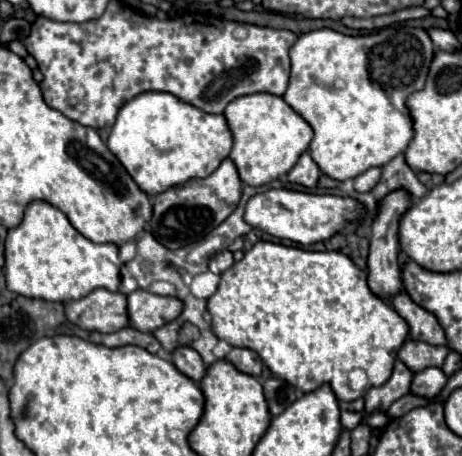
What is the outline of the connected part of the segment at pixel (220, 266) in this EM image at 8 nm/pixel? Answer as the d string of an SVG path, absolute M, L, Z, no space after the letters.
M221 250L221 252L217 252L217 254L213 254L213 256L209 258L207 268L209 268L213 274L221 274L221 272L225 272L227 268L231 268L231 264L233 264L233 254L231 254L229 250Z

